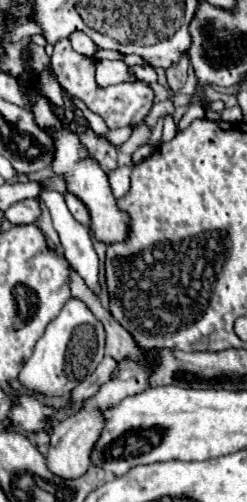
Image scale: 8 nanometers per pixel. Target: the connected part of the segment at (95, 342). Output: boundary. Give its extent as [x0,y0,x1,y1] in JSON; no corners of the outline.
[20,298,104,396]

